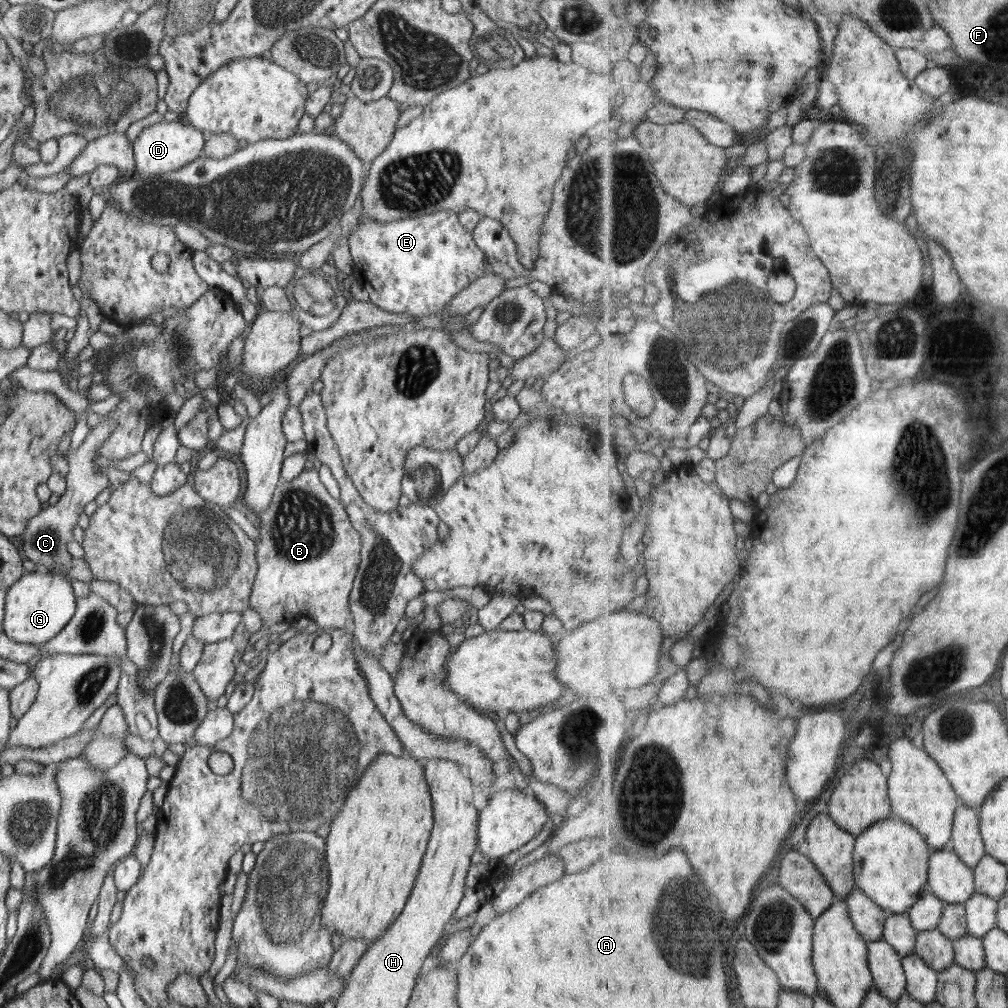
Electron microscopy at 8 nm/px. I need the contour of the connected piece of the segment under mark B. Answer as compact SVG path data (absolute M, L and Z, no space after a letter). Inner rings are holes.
M314 468L303 470L294 480L279 480L269 501L268 508L258 515L259 541L255 543L257 573L251 588L249 606L260 614L266 628L300 616L312 616L322 630L346 628L350 616L349 596L361 561L361 538L341 501L328 493L318 478L318 470Z

